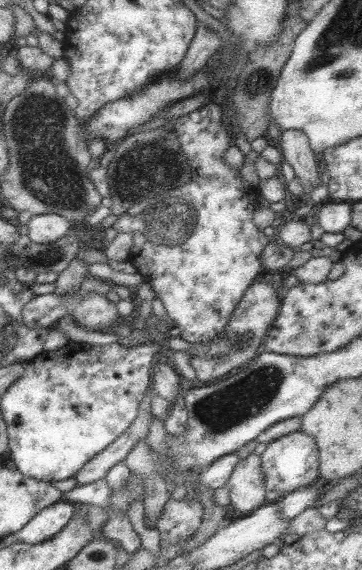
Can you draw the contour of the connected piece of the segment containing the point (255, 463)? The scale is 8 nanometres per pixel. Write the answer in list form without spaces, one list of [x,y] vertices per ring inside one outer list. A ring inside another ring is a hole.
[[[249,453],[233,468],[233,473],[227,479],[229,506],[227,509],[243,514],[249,514],[255,508],[264,505],[265,486],[263,486],[260,455]]]

